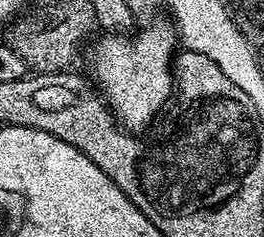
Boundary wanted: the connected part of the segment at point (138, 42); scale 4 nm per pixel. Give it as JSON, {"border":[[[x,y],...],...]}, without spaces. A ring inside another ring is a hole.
{"border":[[[167,20],[151,22],[144,30],[137,30],[130,36],[121,32],[104,33],[91,54],[91,74],[99,85],[98,93],[110,106],[115,121],[124,130],[143,132],[156,121],[155,113],[172,101],[177,35],[174,25]]]}

